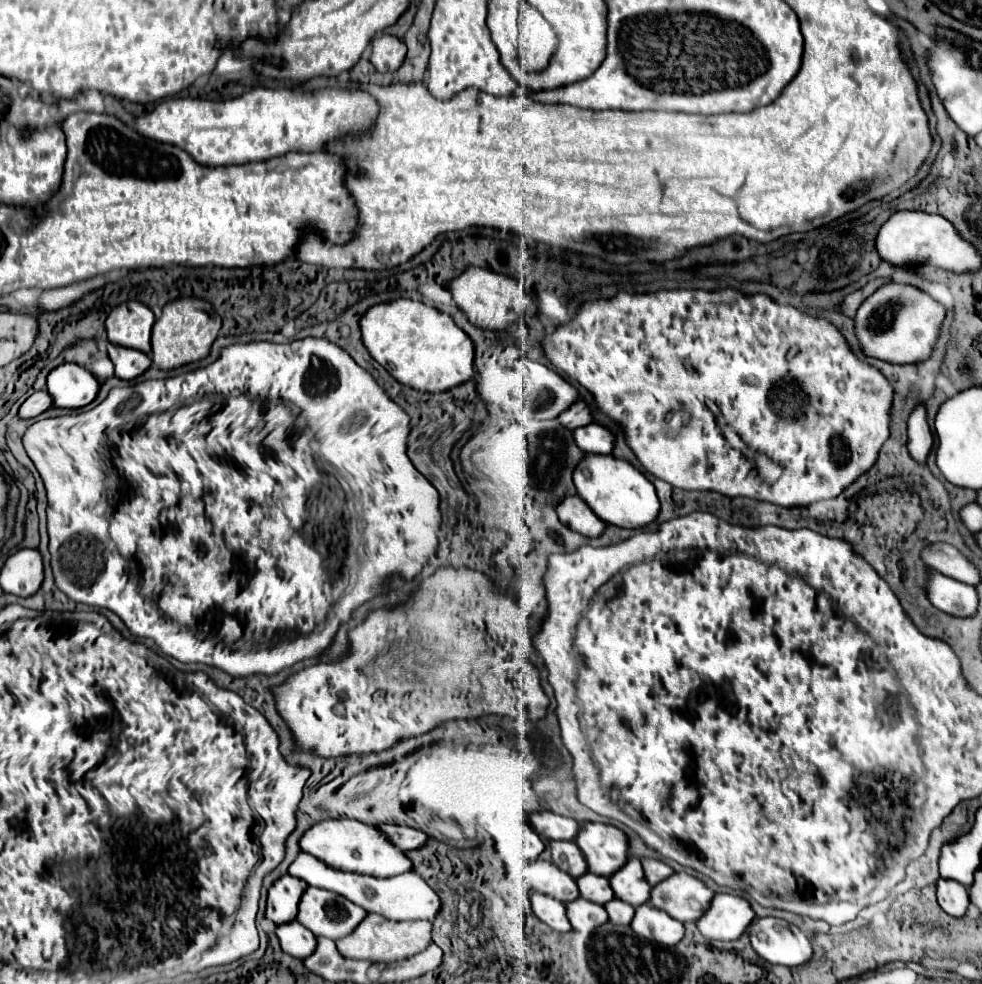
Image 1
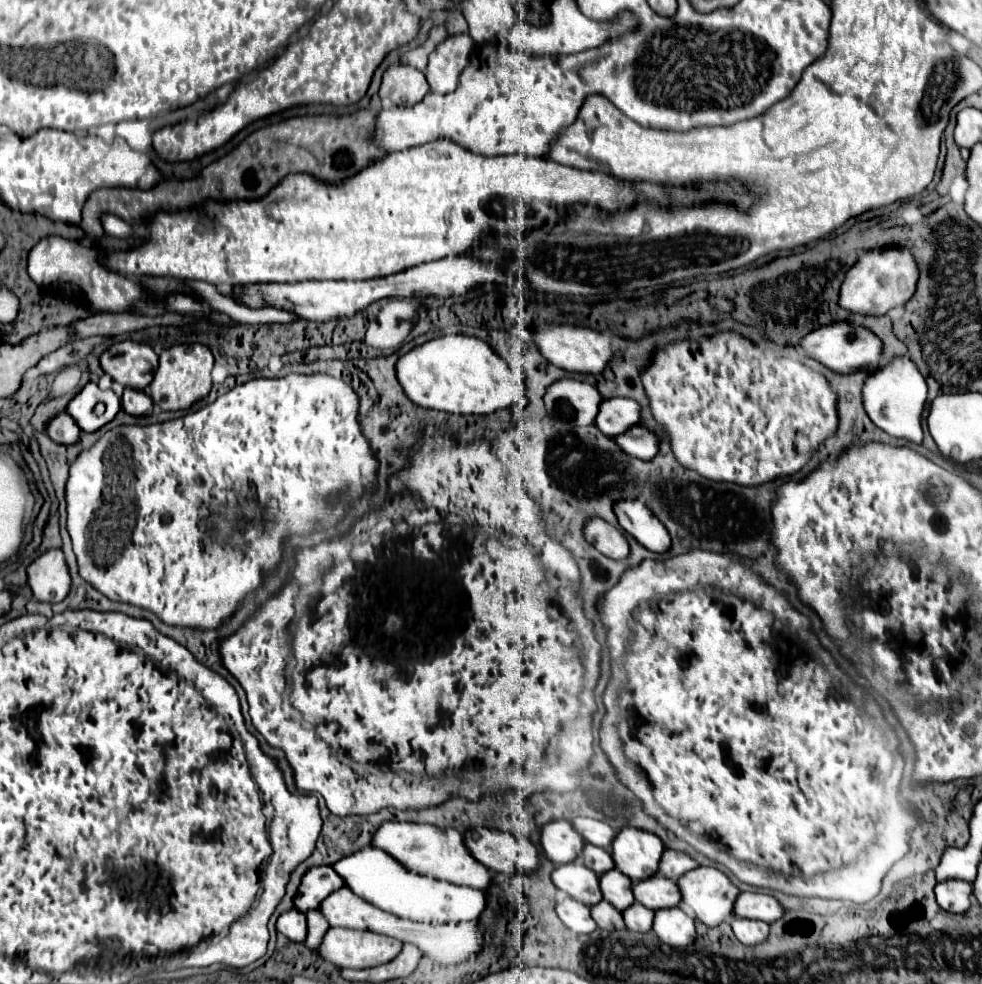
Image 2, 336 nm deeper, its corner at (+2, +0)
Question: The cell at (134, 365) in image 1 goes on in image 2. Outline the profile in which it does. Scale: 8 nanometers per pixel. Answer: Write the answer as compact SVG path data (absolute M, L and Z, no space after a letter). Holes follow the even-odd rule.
M127 388L125 394L123 394L121 404L123 404L123 410L127 414L135 416L135 418L139 418L139 416L151 416L153 414L153 400L145 392L141 392L141 390Z

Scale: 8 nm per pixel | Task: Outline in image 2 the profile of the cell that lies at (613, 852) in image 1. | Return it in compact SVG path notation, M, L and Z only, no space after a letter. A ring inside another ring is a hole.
M623 828L613 840L611 856L615 868L625 872L631 880L643 880L659 870L659 860L663 854L663 842L653 832L639 828Z

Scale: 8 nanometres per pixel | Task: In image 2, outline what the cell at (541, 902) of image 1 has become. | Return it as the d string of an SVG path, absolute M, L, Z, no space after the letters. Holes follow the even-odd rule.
M565 898L563 902L559 902L557 914L559 914L561 922L577 934L589 934L597 928L595 920L591 918L591 908L573 898Z

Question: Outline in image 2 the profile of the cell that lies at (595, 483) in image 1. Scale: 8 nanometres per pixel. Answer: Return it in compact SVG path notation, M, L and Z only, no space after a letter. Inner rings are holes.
M625 500L625 502L615 504L613 510L619 518L621 528L627 534L631 534L641 546L659 554L669 550L671 538L669 538L667 528L651 514L651 510L645 504L637 500L631 500L631 502Z

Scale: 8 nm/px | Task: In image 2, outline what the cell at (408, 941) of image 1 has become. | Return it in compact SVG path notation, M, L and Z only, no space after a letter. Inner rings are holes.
M329 928L319 944L319 956L337 968L375 968L393 960L403 942L369 930Z

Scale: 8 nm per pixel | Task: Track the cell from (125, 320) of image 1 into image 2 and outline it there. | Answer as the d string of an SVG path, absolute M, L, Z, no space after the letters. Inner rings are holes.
M131 340L111 346L101 356L103 370L123 388L135 390L145 390L151 384L157 364L159 360L151 346Z

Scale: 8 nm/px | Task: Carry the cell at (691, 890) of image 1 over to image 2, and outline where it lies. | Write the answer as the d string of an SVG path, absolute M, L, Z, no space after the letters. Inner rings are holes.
M699 866L687 872L679 882L683 902L707 926L719 926L733 912L739 888L717 868Z

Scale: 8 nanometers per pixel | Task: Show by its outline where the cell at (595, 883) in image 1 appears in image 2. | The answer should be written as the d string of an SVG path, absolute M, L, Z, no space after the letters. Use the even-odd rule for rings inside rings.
M613 868L613 870L609 870L607 874L601 876L603 898L607 898L621 912L635 902L631 888L633 888L631 878L625 876L623 872L619 872L617 868Z

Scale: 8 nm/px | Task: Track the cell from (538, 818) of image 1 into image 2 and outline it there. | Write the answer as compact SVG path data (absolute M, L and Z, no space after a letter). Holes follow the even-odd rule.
M573 818L571 824L575 830L585 838L585 842L601 848L611 848L613 838L617 836L617 830L613 830L609 824L593 818Z

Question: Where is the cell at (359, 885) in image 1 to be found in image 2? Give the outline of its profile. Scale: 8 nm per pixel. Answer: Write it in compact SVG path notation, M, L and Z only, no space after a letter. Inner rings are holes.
M363 848L353 856L347 856L333 864L335 872L343 876L345 884L363 900L387 910L395 916L417 920L417 922L463 922L475 920L485 910L487 894L483 890L455 886L443 880L415 874L407 870L399 860L389 856L381 848Z

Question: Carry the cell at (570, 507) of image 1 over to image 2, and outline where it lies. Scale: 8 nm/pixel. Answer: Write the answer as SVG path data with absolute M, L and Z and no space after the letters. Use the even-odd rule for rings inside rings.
M591 518L585 524L585 538L607 558L623 560L629 556L629 544L627 544L623 532L611 524L607 524L605 520Z

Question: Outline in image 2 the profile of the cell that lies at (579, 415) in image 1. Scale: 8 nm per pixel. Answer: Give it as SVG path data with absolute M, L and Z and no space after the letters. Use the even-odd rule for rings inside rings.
M611 398L611 400L601 402L595 426L605 436L615 438L615 436L627 432L627 428L633 428L635 424L641 424L639 402L635 402L631 398Z

